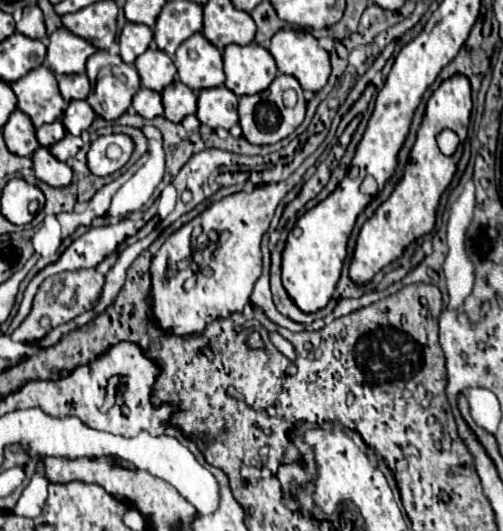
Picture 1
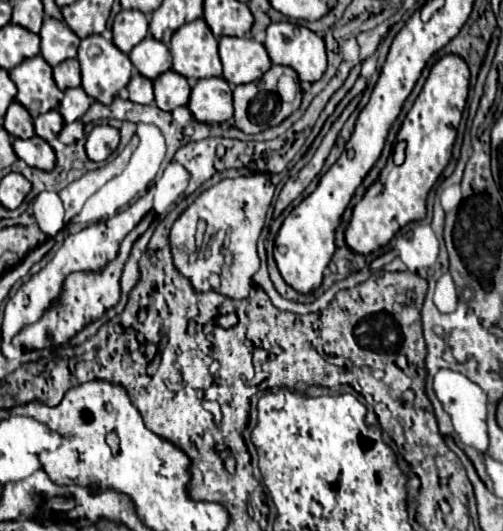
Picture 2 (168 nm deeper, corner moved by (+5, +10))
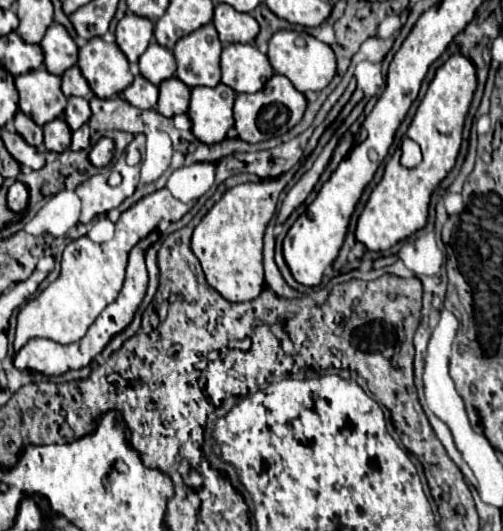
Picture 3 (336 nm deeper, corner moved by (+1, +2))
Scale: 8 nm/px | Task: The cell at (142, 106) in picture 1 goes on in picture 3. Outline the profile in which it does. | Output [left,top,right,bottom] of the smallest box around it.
[124,74,158,110]

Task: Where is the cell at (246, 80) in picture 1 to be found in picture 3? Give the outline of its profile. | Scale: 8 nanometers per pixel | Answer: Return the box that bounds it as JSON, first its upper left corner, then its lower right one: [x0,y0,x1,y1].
[222,44,274,92]

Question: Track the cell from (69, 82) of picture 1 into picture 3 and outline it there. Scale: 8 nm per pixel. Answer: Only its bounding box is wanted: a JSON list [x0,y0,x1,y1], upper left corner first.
[62,66,90,96]

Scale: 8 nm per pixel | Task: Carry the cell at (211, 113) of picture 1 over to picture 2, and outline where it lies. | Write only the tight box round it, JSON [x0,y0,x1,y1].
[188,78,232,124]

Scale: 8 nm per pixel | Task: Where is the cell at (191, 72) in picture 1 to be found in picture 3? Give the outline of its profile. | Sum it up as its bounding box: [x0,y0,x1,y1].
[174,24,222,86]

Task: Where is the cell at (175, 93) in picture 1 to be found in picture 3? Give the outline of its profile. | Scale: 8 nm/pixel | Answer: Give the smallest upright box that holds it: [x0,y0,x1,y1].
[158,78,190,116]

